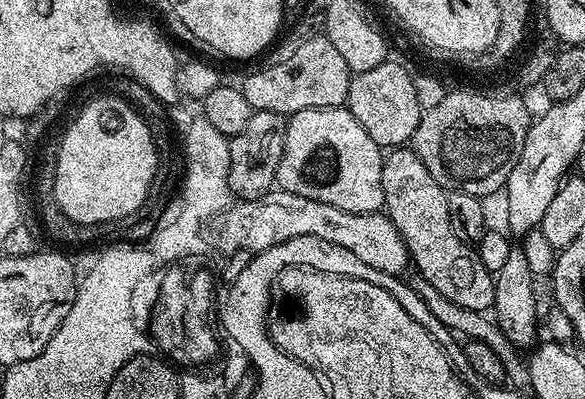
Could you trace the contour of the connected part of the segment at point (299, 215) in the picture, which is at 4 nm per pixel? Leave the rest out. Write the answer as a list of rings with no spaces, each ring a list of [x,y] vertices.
[[[273,191],[257,201],[237,200],[224,210],[219,221],[214,245],[221,253],[247,251],[255,255],[286,243],[286,239],[298,239],[298,235],[319,235],[329,243],[338,243],[354,251],[362,263],[370,263],[370,267],[378,267],[378,271],[400,275],[410,265],[408,248],[402,235],[398,235],[394,223],[383,212],[351,213],[302,195]]]

